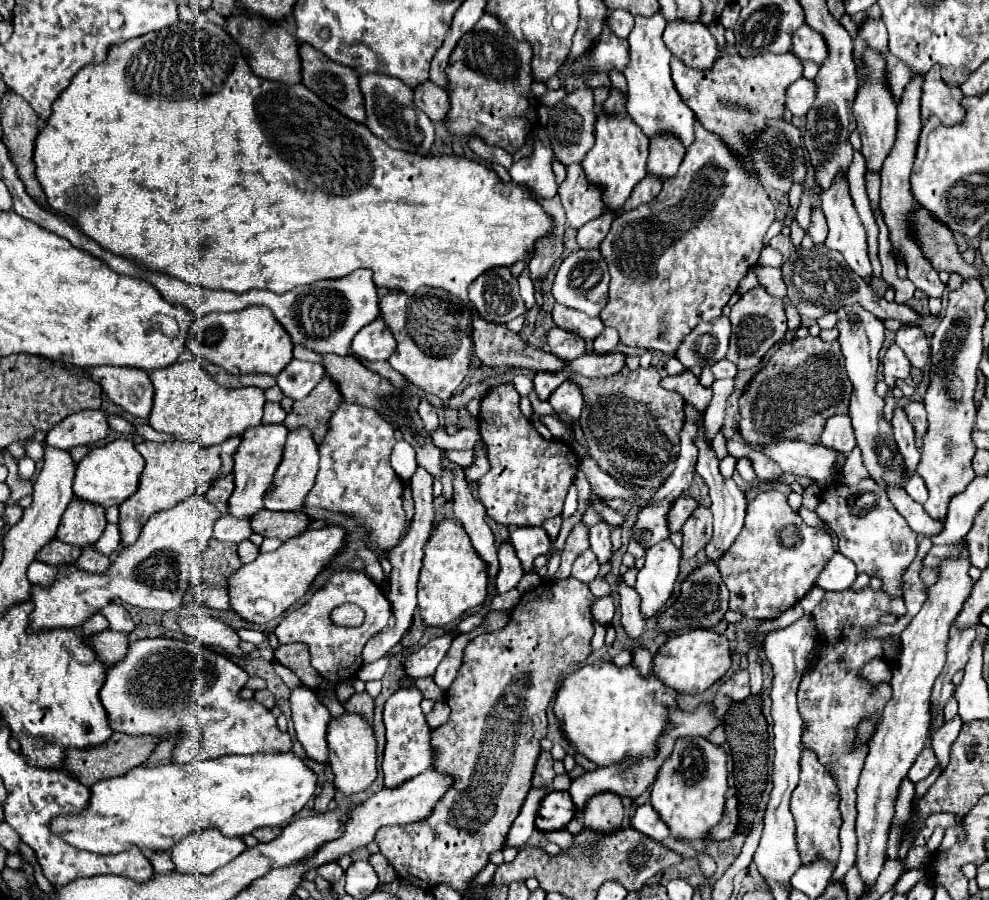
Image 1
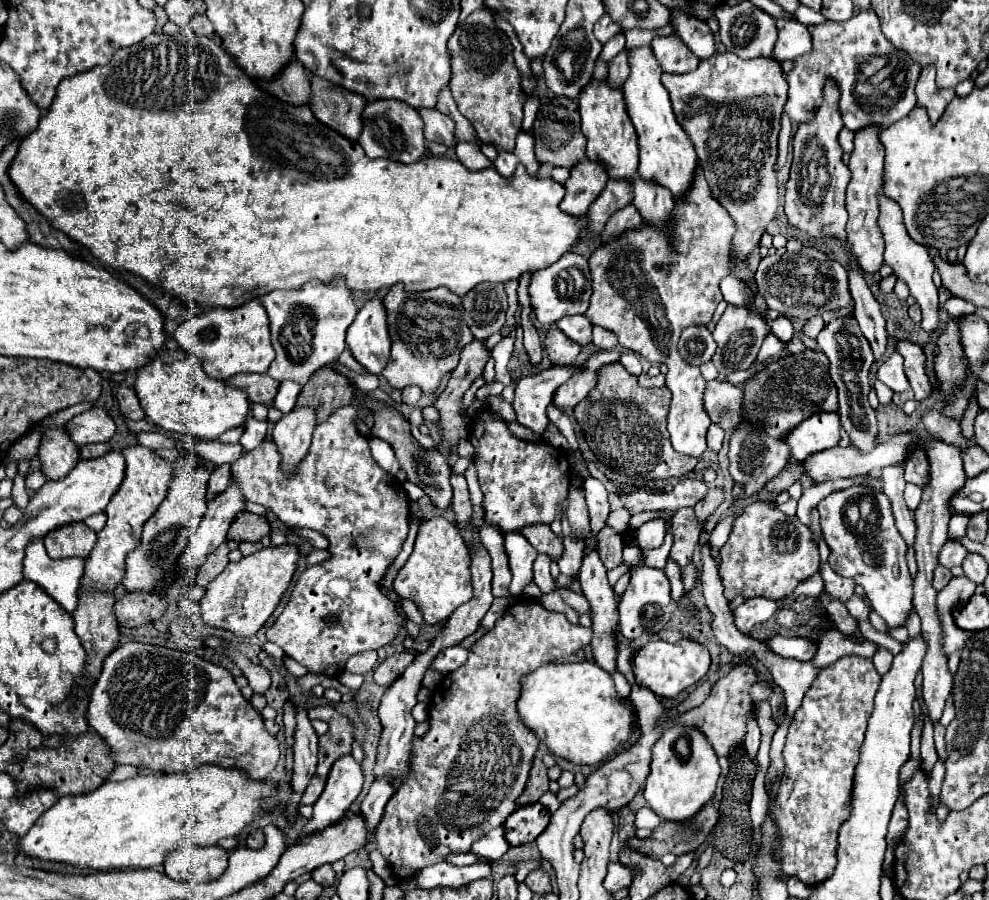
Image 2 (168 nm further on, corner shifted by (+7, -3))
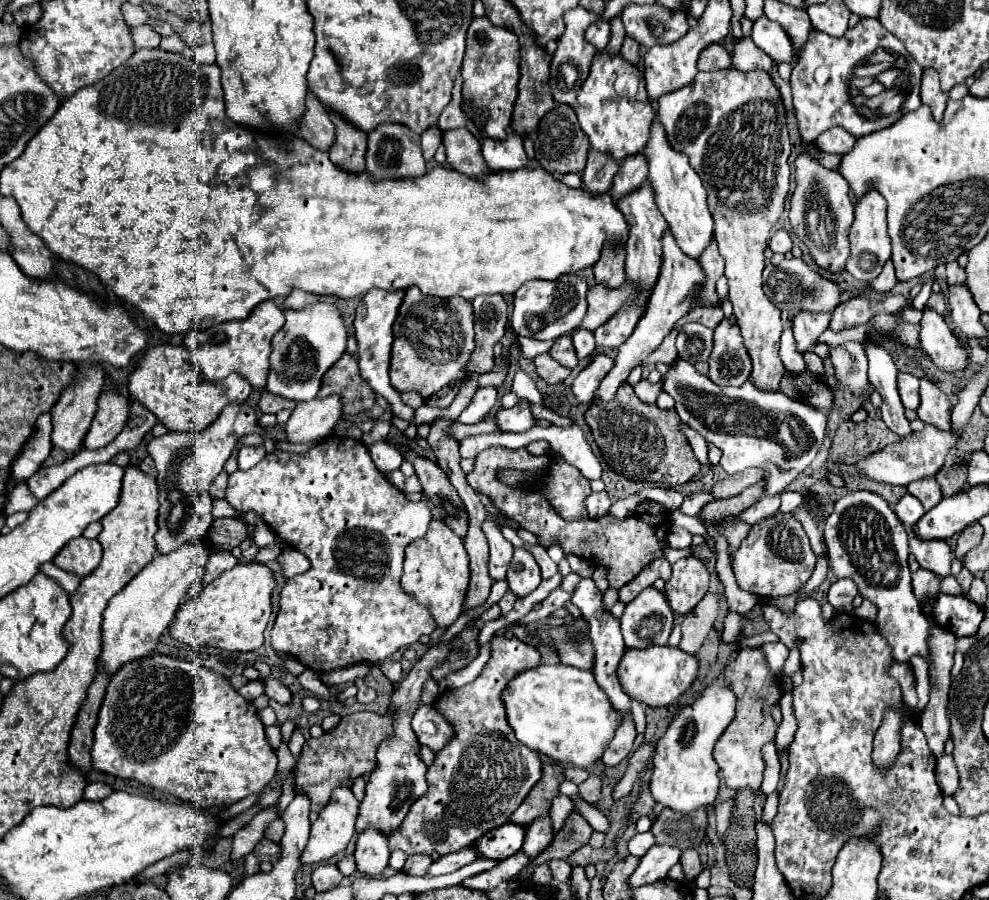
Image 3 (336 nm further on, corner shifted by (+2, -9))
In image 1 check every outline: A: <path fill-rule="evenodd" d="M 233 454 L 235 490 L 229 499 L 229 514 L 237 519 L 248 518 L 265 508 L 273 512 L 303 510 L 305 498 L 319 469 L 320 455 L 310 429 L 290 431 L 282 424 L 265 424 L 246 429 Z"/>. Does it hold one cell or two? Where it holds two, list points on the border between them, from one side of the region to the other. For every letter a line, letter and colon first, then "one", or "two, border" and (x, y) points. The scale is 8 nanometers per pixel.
A: two, border (290, 432), (286, 437), (281, 459), (274, 471), (271, 485), (261, 499), (263, 507)

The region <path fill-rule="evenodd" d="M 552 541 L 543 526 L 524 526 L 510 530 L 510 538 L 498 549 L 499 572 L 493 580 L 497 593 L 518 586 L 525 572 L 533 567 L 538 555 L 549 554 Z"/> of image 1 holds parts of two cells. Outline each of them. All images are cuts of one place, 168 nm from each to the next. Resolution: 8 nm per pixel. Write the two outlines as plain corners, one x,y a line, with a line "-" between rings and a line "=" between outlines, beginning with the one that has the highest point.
543,526
516,527
510,530
509,540
521,560
524,572
534,569
534,559
538,555
549,554
552,548
552,541
=
509,539
498,549
498,560
499,572
493,580
493,587
495,592
504,594
518,586
525,572

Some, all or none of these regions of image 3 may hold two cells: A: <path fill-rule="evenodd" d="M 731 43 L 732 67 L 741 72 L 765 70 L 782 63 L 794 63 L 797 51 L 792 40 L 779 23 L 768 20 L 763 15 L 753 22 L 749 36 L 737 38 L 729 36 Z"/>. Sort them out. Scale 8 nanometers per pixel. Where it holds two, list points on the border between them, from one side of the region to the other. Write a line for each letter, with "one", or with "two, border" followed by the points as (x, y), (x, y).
A: two, border (750, 35), (752, 40), (773, 61)

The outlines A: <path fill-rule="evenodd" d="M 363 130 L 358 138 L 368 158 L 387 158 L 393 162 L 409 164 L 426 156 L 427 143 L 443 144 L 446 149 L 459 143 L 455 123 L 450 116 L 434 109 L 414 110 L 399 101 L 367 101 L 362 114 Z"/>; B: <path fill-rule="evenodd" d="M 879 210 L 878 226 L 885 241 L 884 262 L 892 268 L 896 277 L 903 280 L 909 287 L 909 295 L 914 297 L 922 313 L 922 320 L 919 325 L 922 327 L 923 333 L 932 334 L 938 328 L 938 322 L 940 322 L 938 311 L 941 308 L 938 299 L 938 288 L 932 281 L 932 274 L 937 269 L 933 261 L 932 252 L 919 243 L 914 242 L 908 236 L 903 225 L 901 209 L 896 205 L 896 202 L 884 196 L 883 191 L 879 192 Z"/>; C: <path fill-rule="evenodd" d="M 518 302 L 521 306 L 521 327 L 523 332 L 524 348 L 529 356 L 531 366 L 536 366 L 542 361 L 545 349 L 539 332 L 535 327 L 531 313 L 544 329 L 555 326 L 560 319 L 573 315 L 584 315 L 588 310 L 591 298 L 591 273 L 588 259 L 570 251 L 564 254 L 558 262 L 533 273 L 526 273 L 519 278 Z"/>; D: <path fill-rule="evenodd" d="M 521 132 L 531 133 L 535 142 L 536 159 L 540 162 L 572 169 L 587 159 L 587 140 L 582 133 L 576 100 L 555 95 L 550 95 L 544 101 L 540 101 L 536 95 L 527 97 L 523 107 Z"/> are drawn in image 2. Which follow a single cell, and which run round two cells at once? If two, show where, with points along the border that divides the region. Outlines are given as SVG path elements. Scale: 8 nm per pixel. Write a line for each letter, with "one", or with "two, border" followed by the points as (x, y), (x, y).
A: two, border (419, 111), (419, 116), (424, 124), (422, 132), (427, 142)
B: one
C: two, border (531, 273), (526, 285), (526, 294), (531, 312)
D: two, border (542, 101), (535, 113), (531, 132)

